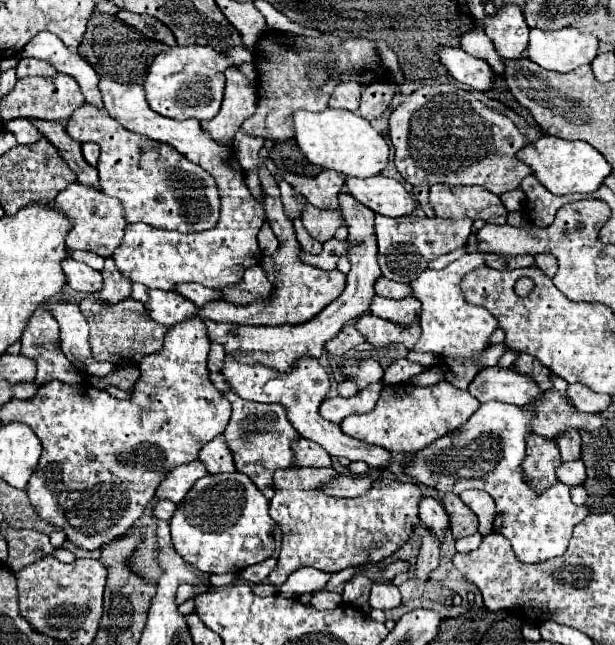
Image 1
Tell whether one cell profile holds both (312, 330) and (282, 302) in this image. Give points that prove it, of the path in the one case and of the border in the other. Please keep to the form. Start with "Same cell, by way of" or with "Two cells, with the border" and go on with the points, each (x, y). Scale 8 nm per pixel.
Two cells, with the border (250, 325), (275, 326), (306, 323), (313, 319), (313, 317), (316, 317), (336, 298)

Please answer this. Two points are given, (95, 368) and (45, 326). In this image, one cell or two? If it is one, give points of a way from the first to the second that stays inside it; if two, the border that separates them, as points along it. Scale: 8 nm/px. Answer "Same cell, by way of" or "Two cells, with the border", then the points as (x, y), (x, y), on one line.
Two cells, with the border (47, 304), (49, 313), (59, 324), (61, 351), (85, 375)

